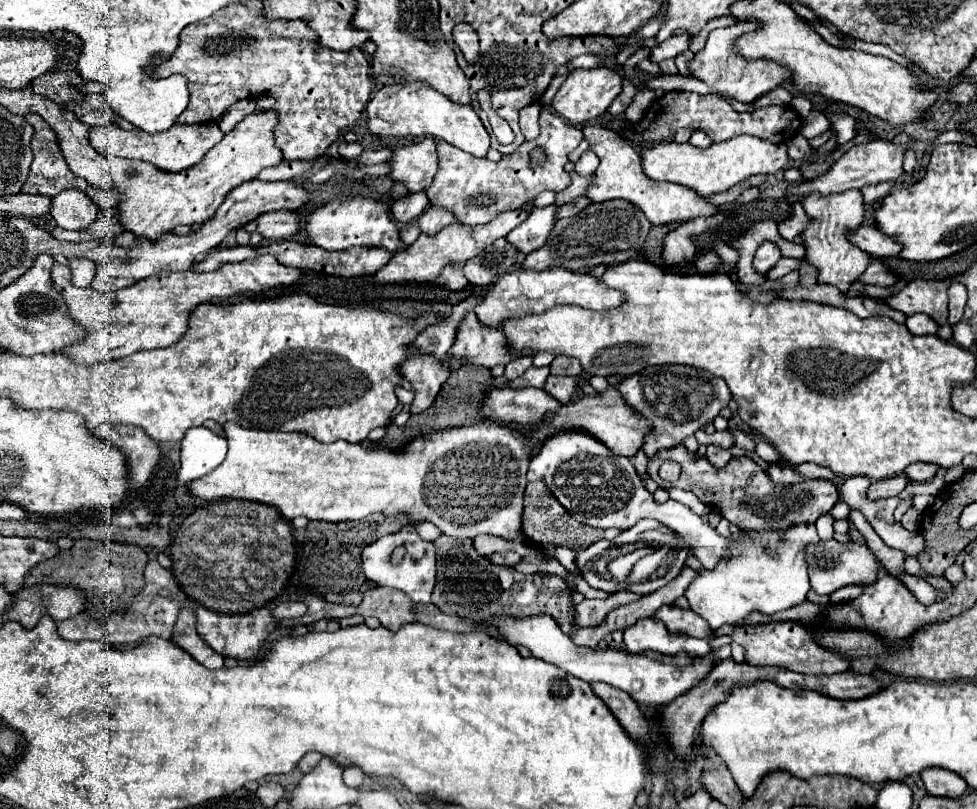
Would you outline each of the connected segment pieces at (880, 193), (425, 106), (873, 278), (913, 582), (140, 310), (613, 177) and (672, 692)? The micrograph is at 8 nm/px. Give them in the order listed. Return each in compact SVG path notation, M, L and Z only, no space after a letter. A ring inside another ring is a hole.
M883 182L883 184L877 184L877 186L863 186L861 188L861 194L863 194L863 202L867 206L871 206L873 202L881 200L885 194L889 194L889 190L893 188L895 182Z
M429 84L383 86L367 104L367 124L377 136L435 136L473 156L485 156L489 134L471 104L453 104Z
M872 260L865 271L865 274L857 280L857 282L865 282L865 284L878 285L888 287L898 281L897 276L893 274L881 260Z
M903 572L895 578L899 578L905 584L905 588L909 588L909 592L913 592L913 596L917 596L917 600L921 600L921 604L933 604L933 600L939 596L937 590L927 580L919 578L919 576Z
M259 254L243 262L227 262L213 272L159 270L145 280L137 280L137 284L131 284L129 288L119 288L113 294L103 294L91 286L73 286L69 266L57 264L51 272L53 282L65 296L75 322L89 332L85 340L65 348L63 352L79 364L93 364L123 358L139 350L167 348L185 334L187 318L197 304L225 300L237 292L263 292L275 286L293 284L299 280L299 274L299 268L283 266L271 254Z
M589 122L583 126L583 134L585 134L585 140L589 142L589 148L601 160L599 168L593 174L593 182L589 184L589 190L585 194L591 198L591 202L607 202L613 198L629 200L631 204L635 204L639 210L645 212L651 224L681 224L701 216L713 216L719 212L719 206L711 204L707 196L693 192L693 188L685 188L673 182L649 180L649 176L645 176L641 168L639 152L633 148L633 144L623 140L613 130L607 130L597 122Z
M491 616L487 620L469 620L475 628L491 628L497 634L503 636L503 640L511 646L525 646L535 658L541 658L557 668L563 668L565 672L593 682L605 682L611 684L623 692L627 692L639 706L665 706L675 696L681 696L695 684L699 684L701 678L707 676L711 666L719 660L725 660L731 656L731 646L721 646L719 650L709 652L709 656L697 658L697 656L663 656L659 652L637 652L631 654L627 650L601 650L601 648L585 648L573 644L565 632L561 632L561 626L553 616L531 616L531 618L515 618L515 616Z

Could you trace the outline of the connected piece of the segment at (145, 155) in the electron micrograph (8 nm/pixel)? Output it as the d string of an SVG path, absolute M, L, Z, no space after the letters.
M215 122L193 124L193 126L175 124L173 128L169 128L165 132L157 132L157 134L131 132L131 130L119 128L117 124L107 124L107 126L91 128L91 134L89 134L91 146L101 154L151 162L157 168L173 173L183 172L183 170L195 166L221 138L223 138L223 134L221 134L221 130L219 130L219 126Z

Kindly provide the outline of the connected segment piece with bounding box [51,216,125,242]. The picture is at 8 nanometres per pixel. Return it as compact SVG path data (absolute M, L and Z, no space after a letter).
M101 216L97 218L87 230L83 232L73 232L73 230L63 230L63 228L55 228L51 234L57 240L71 240L71 242L89 242L89 240L109 240L111 236L121 236L125 232L123 224L119 224L117 218L107 218Z

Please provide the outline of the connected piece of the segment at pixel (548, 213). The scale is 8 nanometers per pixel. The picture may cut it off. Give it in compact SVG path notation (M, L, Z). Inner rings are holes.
M545 206L545 208L535 208L525 222L521 222L513 232L509 232L509 242L519 248L519 252L533 252L541 248L553 230L553 224L557 222L557 206Z

